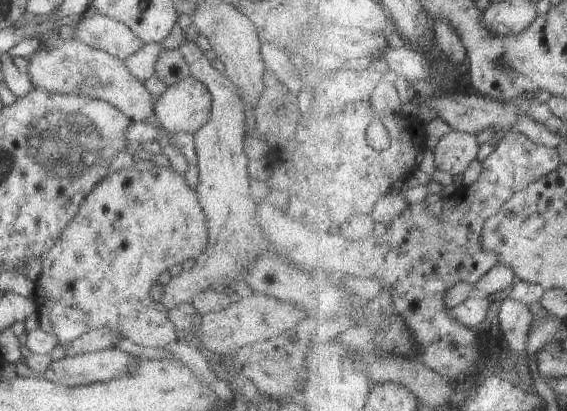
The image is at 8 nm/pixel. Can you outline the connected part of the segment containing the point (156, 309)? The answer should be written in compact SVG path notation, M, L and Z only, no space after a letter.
M165 166L151 167L148 170L139 170L138 167L119 170L110 174L105 179L101 180L93 191L89 193L87 199L83 201L77 217L63 229L63 233L59 236L59 239L55 242L55 245L49 249L49 253L42 258L41 261L41 275L34 283L34 293L32 300L36 303L36 311L38 319L40 321L40 328L47 333L51 333L54 337L57 337L58 343L68 344L75 341L81 334L94 329L101 329L107 327L107 329L113 329L113 331L119 331L123 333L123 337L129 339L137 345L155 348L155 347L167 347L170 343L178 340L177 327L169 319L167 310L159 302L151 299L149 291L151 287L158 283L158 279L163 273L168 273L171 267L175 265L181 265L189 259L197 259L201 255L201 251L205 249L207 245L207 226L205 225L205 215L201 211L201 206L198 202L197 192L185 182L185 178L179 173L175 172L171 167Z

